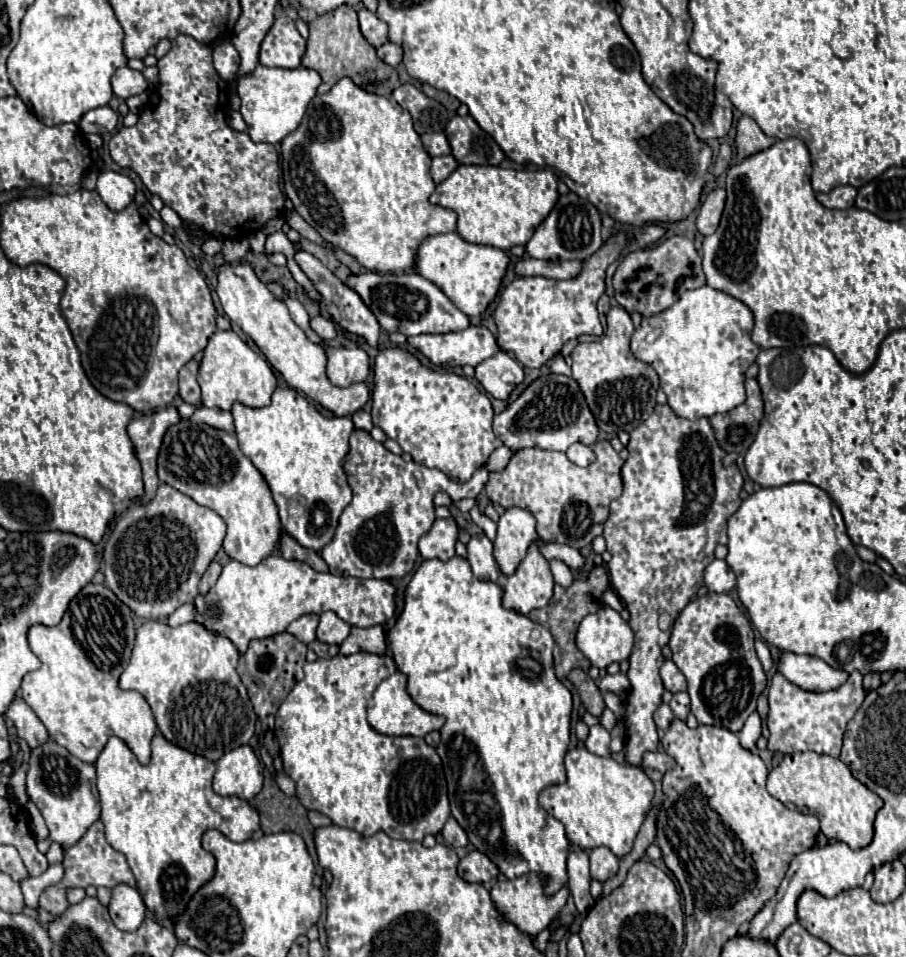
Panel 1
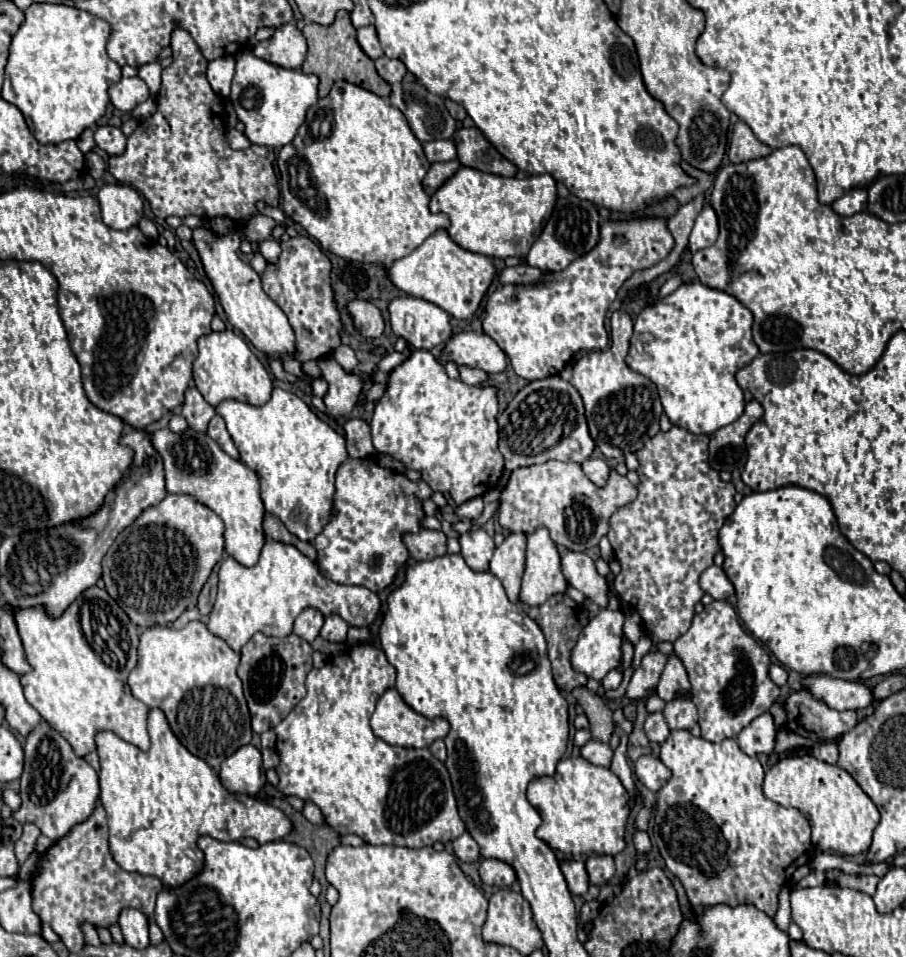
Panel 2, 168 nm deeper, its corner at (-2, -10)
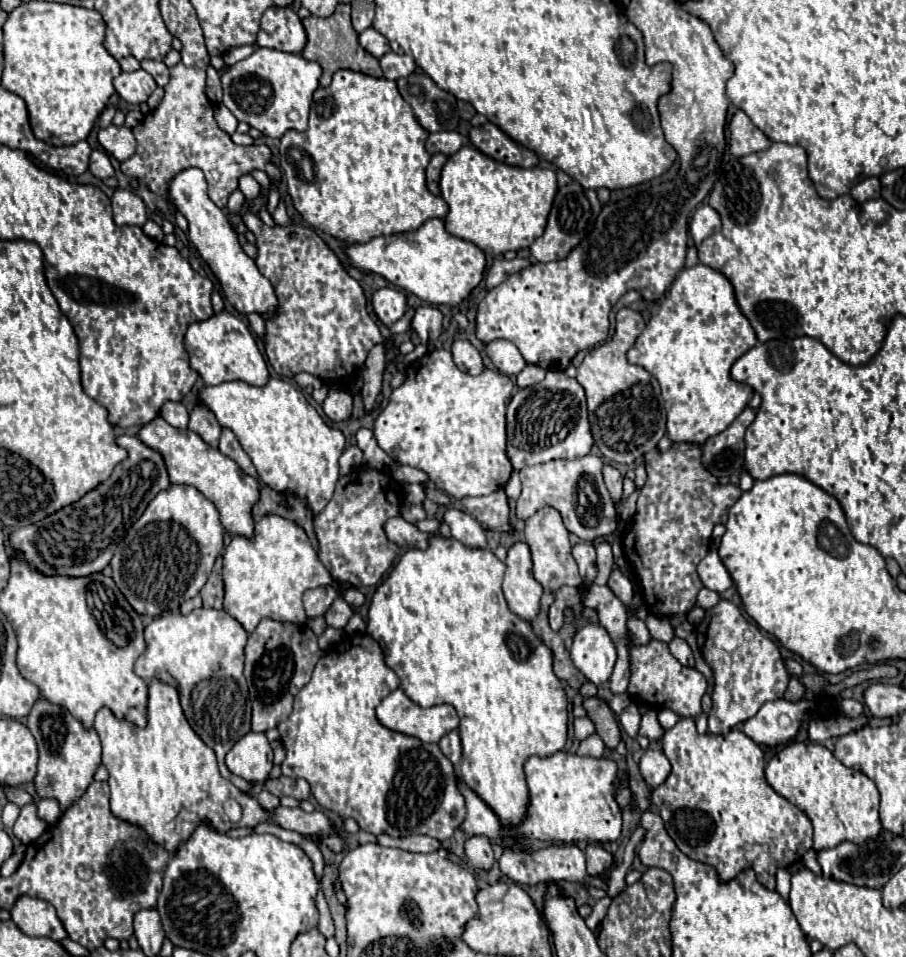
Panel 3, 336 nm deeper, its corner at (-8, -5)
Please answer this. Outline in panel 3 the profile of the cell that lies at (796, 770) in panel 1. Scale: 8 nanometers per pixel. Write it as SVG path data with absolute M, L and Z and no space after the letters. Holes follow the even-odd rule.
M790 743L778 751L766 765L766 781L770 787L802 809L814 827L814 849L836 847L844 841L864 843L878 837L882 825L878 817L878 789L862 773L844 767L824 745L820 743Z

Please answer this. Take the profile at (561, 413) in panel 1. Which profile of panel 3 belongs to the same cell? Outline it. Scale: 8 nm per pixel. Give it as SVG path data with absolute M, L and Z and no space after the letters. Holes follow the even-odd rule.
M548 371L546 379L520 389L508 403L508 457L516 471L522 467L546 463L552 459L576 459L590 453L592 447L592 435L588 425L588 413L586 413L586 397L584 389L576 379L570 379L564 375L564 371Z

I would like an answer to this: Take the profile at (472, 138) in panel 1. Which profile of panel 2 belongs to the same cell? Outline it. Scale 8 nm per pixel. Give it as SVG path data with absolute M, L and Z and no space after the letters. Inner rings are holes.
M478 128L458 130L454 134L454 144L458 148L458 160L462 166L498 176L514 176L518 172L518 168L506 160Z

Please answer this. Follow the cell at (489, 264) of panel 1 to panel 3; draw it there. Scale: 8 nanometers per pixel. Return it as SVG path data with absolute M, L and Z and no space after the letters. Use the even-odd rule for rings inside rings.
M428 219L414 231L346 245L346 255L348 263L360 271L380 275L430 305L458 305L482 281L486 269L484 253L474 243L446 233L442 219Z

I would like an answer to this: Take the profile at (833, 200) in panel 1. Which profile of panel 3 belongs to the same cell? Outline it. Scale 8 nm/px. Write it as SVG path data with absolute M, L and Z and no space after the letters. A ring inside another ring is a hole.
M868 177L868 179L864 179L864 181L858 183L856 187L852 187L850 195L852 195L858 203L864 203L864 201L868 201L868 199L880 197L880 179L878 179L878 177Z

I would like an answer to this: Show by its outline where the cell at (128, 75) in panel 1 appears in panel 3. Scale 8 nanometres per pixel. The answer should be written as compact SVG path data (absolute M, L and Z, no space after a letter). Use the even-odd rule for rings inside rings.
M138 69L132 73L120 73L114 79L114 87L122 99L138 105L152 95L152 91L156 89L156 81L152 79L150 73L146 73L144 69Z

